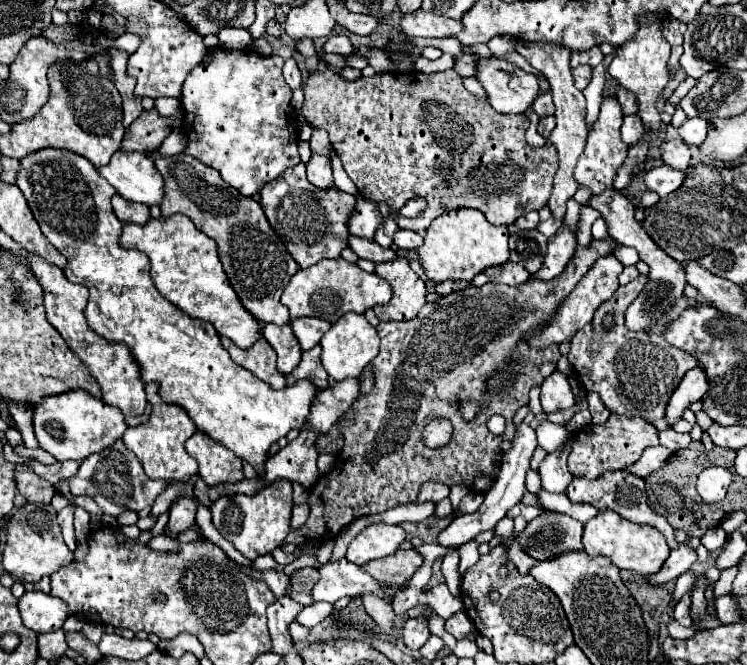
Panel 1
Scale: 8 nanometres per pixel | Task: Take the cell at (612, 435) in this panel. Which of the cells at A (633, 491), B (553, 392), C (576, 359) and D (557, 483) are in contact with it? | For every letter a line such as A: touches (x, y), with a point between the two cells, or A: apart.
A: touches (600, 475)
B: apart
C: touches (629, 415)
D: touches (567, 459)

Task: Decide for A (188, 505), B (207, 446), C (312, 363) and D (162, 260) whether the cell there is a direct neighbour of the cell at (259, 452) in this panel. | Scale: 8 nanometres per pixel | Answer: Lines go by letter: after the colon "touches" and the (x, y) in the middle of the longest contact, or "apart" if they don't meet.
A: apart
B: touches (222, 444)
C: touches (309, 380)
D: touches (159, 291)

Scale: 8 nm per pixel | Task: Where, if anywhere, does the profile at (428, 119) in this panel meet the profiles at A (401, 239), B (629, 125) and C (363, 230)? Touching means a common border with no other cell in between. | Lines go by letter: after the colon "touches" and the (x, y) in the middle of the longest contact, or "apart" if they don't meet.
A: touches (409, 229)
B: apart
C: touches (367, 199)

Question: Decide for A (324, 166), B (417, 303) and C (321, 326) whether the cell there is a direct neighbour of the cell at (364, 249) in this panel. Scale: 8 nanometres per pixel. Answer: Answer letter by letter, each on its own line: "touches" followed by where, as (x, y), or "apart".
A: apart
B: touches (387, 261)
C: apart

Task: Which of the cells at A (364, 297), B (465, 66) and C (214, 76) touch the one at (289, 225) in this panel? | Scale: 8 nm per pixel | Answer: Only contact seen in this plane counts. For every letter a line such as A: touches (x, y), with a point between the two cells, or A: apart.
A: touches (319, 261)
B: apart
C: touches (278, 176)

